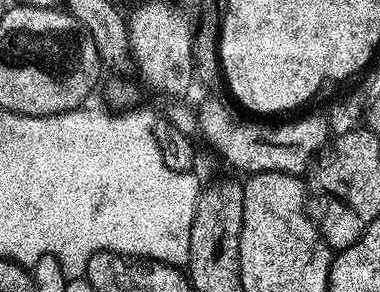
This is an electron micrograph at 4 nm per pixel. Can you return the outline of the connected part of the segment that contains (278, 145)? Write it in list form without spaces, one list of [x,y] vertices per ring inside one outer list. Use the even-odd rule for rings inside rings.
[[[207,101],[199,109],[199,133],[211,144],[211,149],[223,161],[228,161],[243,175],[252,173],[306,174],[316,155],[328,144],[329,125],[319,117],[307,117],[304,121],[287,121],[274,129],[262,125],[262,120],[242,121],[223,101]]]

